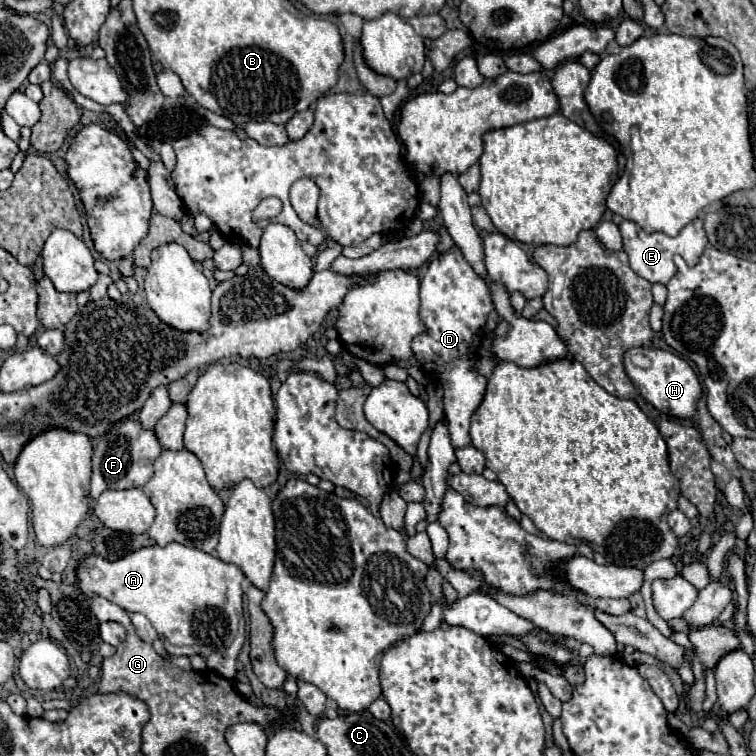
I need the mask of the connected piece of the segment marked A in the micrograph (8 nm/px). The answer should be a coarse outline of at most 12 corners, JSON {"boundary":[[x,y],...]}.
{"boundary":[[171,542],[117,562],[79,588],[145,614],[169,654],[225,678],[246,633],[245,574]]}

